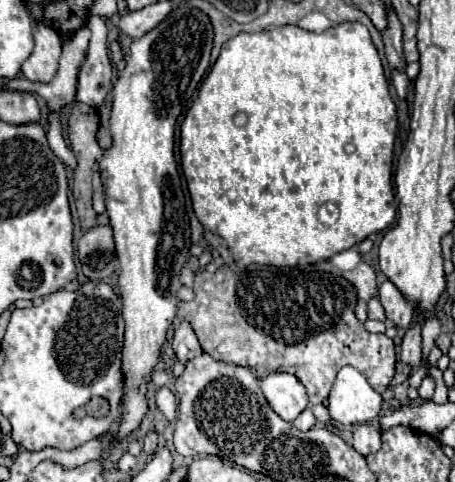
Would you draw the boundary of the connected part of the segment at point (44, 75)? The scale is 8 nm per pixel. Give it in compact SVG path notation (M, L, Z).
M35 24L35 48L23 64L23 74L31 82L51 82L57 72L57 62L61 56L61 38L59 34L45 26Z

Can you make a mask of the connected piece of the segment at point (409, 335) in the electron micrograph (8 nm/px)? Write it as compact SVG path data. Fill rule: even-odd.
M421 326L409 328L401 342L401 364L405 366L421 366Z

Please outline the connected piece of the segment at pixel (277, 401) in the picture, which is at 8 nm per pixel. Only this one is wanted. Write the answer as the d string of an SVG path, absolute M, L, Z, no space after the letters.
M275 372L265 376L261 380L261 390L269 406L287 422L293 422L309 406L303 384L291 374Z

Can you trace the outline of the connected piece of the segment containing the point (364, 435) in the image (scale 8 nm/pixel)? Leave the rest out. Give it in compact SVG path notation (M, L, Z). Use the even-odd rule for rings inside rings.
M359 424L353 428L353 448L367 456L381 448L381 430L373 424Z

